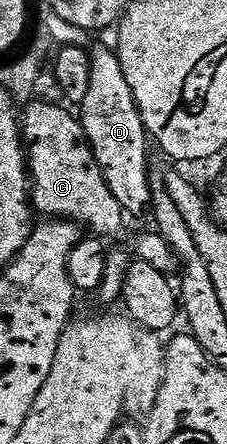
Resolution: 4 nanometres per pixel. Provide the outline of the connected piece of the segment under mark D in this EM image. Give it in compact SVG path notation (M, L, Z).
M112 45L97 46L88 51L90 58L91 80L87 96L79 105L81 127L85 130L87 140L103 168L103 178L111 188L115 200L125 209L126 215L141 214L150 209L151 184L149 183L149 131L143 124L143 116L137 107L131 84L123 76L123 64Z

